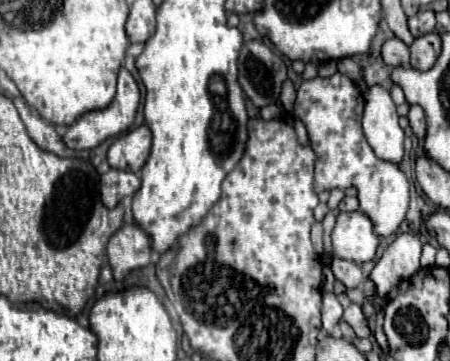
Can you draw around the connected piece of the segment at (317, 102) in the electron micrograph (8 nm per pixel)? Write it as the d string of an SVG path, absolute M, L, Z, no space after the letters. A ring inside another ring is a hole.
M334 73L328 79L314 77L310 81L302 81L294 105L294 113L306 125L312 149L318 155L314 191L322 193L334 187L356 187L360 211L374 221L374 231L380 237L388 237L406 217L410 183L396 163L376 157L372 147L366 143L362 133L362 109L362 91L350 77L342 73Z

